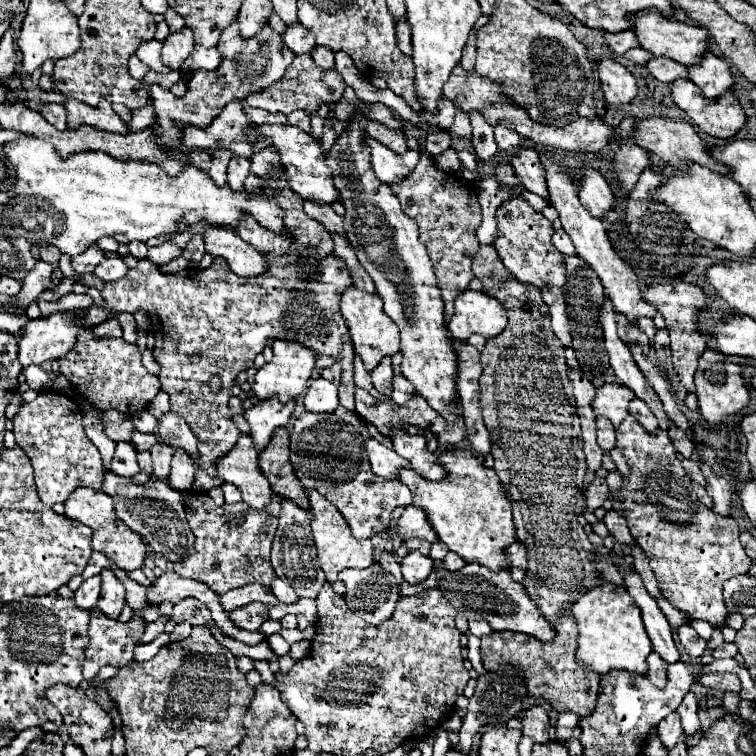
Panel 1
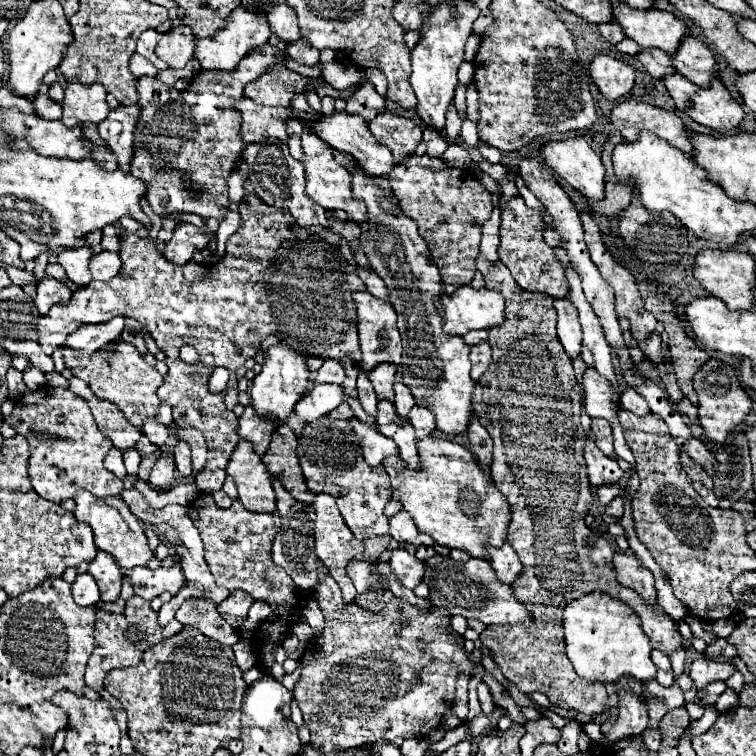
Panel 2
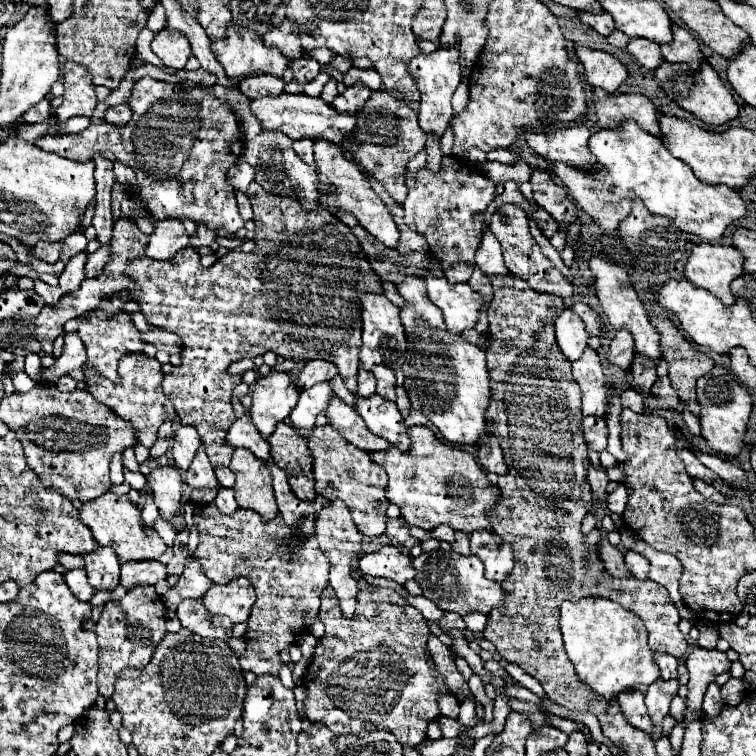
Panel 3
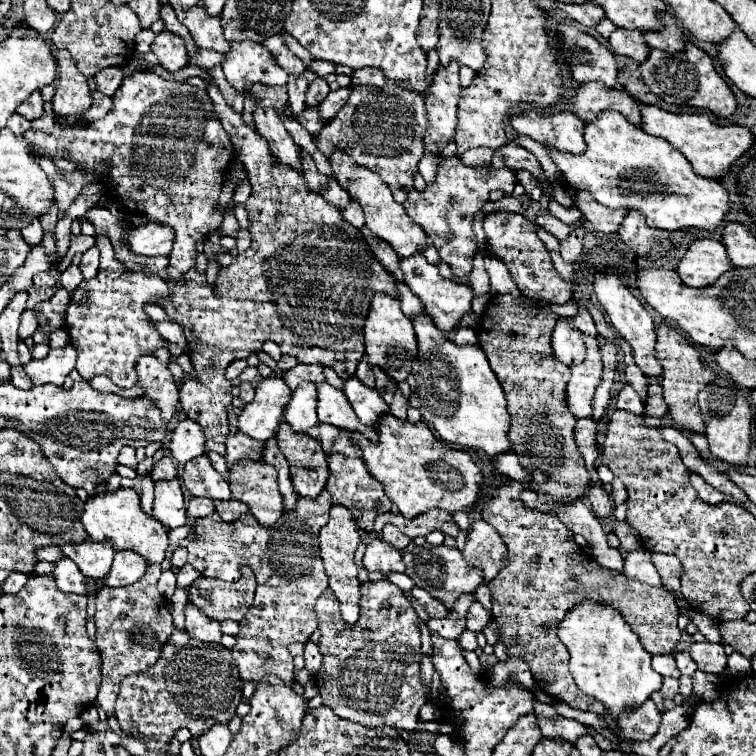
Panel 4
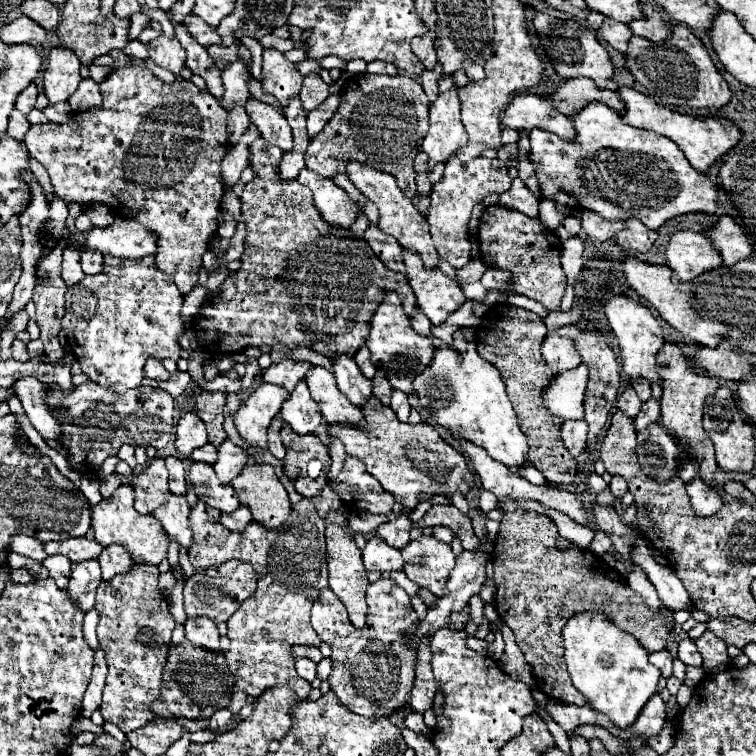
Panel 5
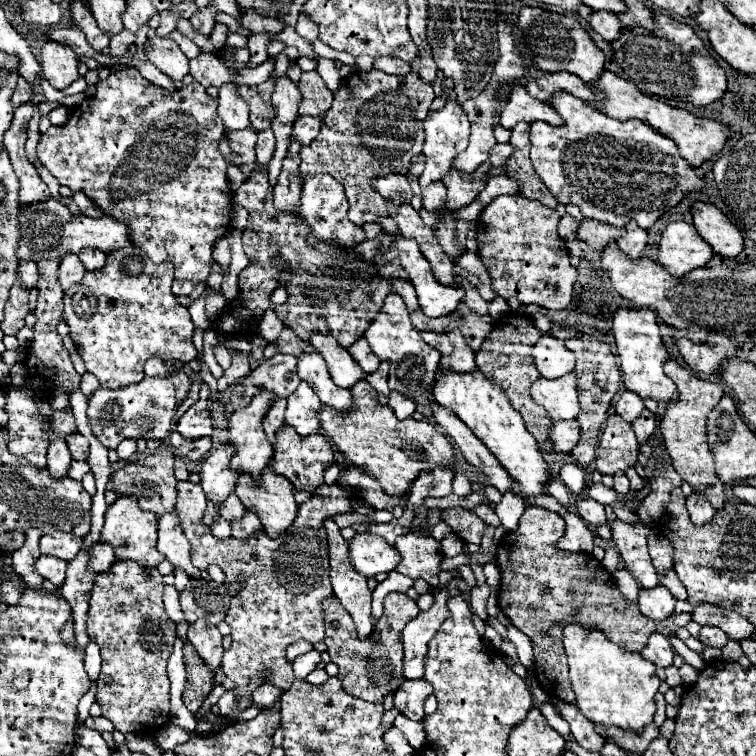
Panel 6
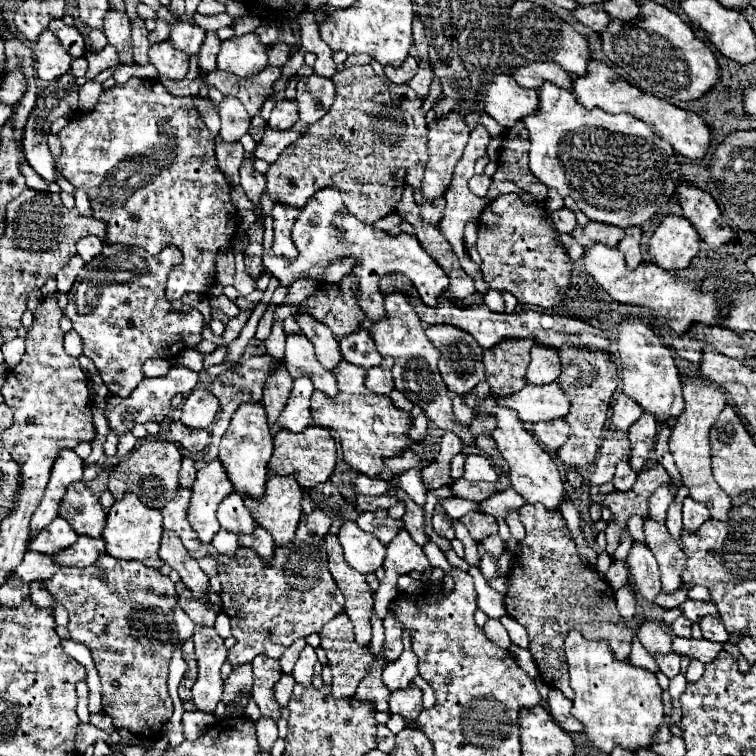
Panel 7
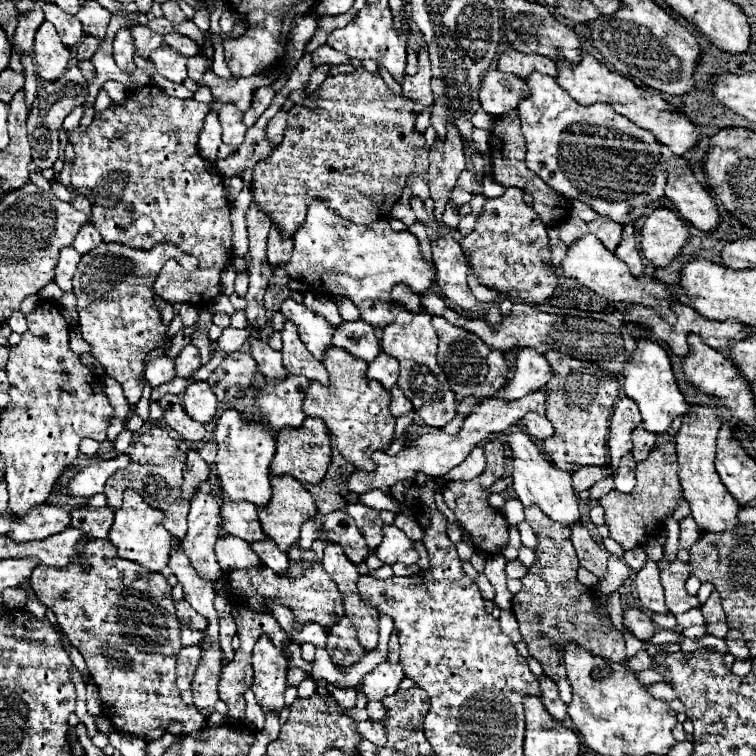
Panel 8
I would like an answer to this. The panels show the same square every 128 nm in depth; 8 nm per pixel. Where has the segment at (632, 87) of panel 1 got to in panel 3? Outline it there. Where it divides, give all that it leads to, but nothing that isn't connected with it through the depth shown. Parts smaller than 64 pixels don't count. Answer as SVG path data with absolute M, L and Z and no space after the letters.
M574 44L574 52L584 66L586 82L592 86L600 86L606 92L614 92L628 76L624 64L608 52L592 50L582 44Z

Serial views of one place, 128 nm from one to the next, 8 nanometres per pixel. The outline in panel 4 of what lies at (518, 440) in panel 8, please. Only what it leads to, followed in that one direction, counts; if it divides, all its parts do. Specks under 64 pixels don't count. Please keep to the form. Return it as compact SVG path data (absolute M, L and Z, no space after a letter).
M426 314L412 318L412 324L420 350L412 376L406 380L412 388L408 400L410 406L422 412L422 420L428 426L432 424L444 442L482 450L490 458L510 452L510 412L506 396L482 348L478 344L456 346L432 324L432 318Z

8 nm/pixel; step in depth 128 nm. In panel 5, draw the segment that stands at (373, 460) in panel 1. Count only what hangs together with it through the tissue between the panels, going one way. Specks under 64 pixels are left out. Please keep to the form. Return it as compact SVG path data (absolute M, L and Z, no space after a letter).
M312 366L306 374L306 384L328 424L366 424L362 410L336 388L336 380L330 370L324 366Z

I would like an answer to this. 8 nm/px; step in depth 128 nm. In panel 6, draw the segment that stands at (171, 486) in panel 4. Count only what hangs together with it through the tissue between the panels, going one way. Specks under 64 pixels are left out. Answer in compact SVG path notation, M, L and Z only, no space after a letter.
M174 512L158 518L158 544L158 552L162 552L172 566L182 568L190 578L200 578L200 570L190 562L190 544Z

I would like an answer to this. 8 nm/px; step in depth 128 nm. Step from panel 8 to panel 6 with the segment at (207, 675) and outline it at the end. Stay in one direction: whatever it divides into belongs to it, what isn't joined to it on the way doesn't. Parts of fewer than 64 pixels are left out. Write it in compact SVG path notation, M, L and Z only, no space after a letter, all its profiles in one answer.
M198 620L188 628L188 642L192 642L208 670L216 674L220 670L224 654L222 634L218 632L218 628L214 624L208 624L206 620Z

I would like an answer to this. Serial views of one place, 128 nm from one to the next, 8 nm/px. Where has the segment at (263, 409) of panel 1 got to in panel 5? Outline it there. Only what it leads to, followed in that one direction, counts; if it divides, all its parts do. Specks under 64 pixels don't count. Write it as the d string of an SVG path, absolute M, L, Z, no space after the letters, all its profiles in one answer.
M226 438L218 446L218 460L216 464L212 464L212 468L222 484L230 484L242 472L246 462L248 462L248 454L240 446L236 446L232 440Z

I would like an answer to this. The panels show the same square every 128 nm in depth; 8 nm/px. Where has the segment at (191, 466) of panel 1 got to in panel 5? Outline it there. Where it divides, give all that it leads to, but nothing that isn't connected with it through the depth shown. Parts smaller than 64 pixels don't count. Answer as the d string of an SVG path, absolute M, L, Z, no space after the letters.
M186 412L178 420L178 430L176 430L176 448L182 454L182 458L188 458L194 448L200 448L208 442L204 422L196 416L196 412Z

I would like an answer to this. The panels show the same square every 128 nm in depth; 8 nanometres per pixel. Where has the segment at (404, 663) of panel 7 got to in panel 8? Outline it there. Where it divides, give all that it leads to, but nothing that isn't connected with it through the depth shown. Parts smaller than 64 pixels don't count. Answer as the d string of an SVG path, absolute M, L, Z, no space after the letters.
M384 662L380 664L376 670L368 672L364 678L362 678L362 684L360 684L360 694L372 702L372 700L382 700L384 696L392 694L398 690L398 684L400 680L404 678L404 670L400 664L390 664L390 662Z

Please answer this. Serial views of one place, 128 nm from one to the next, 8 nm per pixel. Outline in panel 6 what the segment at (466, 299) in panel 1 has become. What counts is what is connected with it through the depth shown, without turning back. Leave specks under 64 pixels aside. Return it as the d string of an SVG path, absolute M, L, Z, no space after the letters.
M396 236L394 242L392 242L392 246L390 246L382 256L380 256L380 262L376 262L374 268L378 270L378 268L382 268L386 262L390 262L390 260L400 260L402 268L408 272L408 278L410 278L410 282L414 284L414 288L416 288L416 292L418 292L420 308L422 308L422 312L424 312L426 316L436 318L436 316L450 314L450 312L456 310L458 302L464 298L463 287L442 286L442 284L432 276L432 270L430 270L430 266L428 266L428 260L426 260L424 254L420 252L416 240L408 240L408 238L404 238L404 236Z

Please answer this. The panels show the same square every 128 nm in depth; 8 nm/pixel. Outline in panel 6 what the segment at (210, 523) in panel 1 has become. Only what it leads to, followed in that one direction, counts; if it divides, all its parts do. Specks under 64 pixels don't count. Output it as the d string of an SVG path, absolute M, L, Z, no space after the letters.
M178 482L178 498L174 512L180 518L186 538L190 540L192 564L200 570L206 564L216 564L224 570L226 586L242 584L238 594L232 596L230 608L226 612L226 624L232 628L232 646L224 652L222 672L234 682L236 706L226 716L234 720L240 712L252 706L252 692L262 684L262 670L272 670L270 682L282 690L288 690L294 682L294 672L286 660L286 648L296 640L320 642L324 638L324 600L332 598L330 586L330 566L328 566L328 546L324 518L336 512L350 512L350 500L344 492L332 484L324 484L314 492L314 498L300 504L294 524L280 536L270 538L264 532L256 536L236 540L218 540L202 524L202 514L206 510L206 496L200 484Z

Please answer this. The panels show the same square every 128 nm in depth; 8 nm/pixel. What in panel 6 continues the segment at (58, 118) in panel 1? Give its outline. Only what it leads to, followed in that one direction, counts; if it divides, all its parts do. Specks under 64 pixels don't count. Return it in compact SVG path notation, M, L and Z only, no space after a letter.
M20 76L20 78L18 78L16 92L14 92L14 96L12 96L12 104L14 104L14 106L20 106L20 104L28 102L30 96L32 96L32 86L30 86L30 84Z

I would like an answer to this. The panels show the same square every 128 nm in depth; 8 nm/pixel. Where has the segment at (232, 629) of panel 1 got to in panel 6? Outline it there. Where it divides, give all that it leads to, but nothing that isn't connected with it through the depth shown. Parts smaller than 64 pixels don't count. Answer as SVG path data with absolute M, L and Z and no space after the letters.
M96 542L88 548L88 566L92 572L104 572L116 562L114 548L110 544Z

